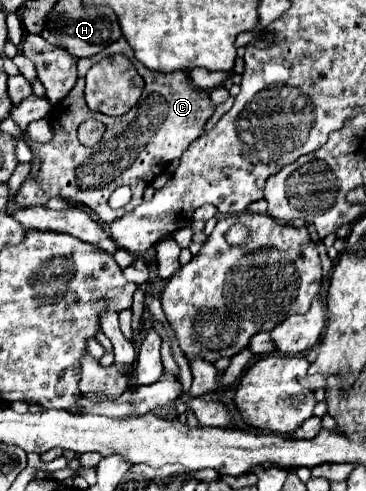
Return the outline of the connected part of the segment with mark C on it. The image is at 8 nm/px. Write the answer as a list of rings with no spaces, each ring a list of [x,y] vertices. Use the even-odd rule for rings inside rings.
[[[92,59],[78,61],[76,85],[52,109],[52,115],[48,117],[52,127],[52,139],[48,143],[32,141],[32,153],[40,159],[40,165],[38,171],[30,173],[26,181],[20,185],[16,201],[20,207],[28,207],[44,205],[50,197],[62,197],[70,203],[90,209],[100,221],[110,223],[112,219],[136,209],[136,205],[142,203],[144,189],[152,185],[158,175],[168,171],[170,161],[180,159],[188,145],[204,133],[206,121],[214,113],[214,103],[210,99],[210,91],[194,87],[186,71],[156,73],[146,69],[142,63],[134,63],[136,71],[146,83],[146,89],[142,91],[138,105],[132,107],[128,115],[106,117],[102,113],[90,111],[82,95],[84,75],[90,69],[90,65]],[[92,117],[106,125],[106,133],[102,141],[94,147],[84,147],[76,135],[78,121],[86,121]],[[120,185],[130,185],[132,201],[120,209],[112,209],[108,205],[108,197]]]

